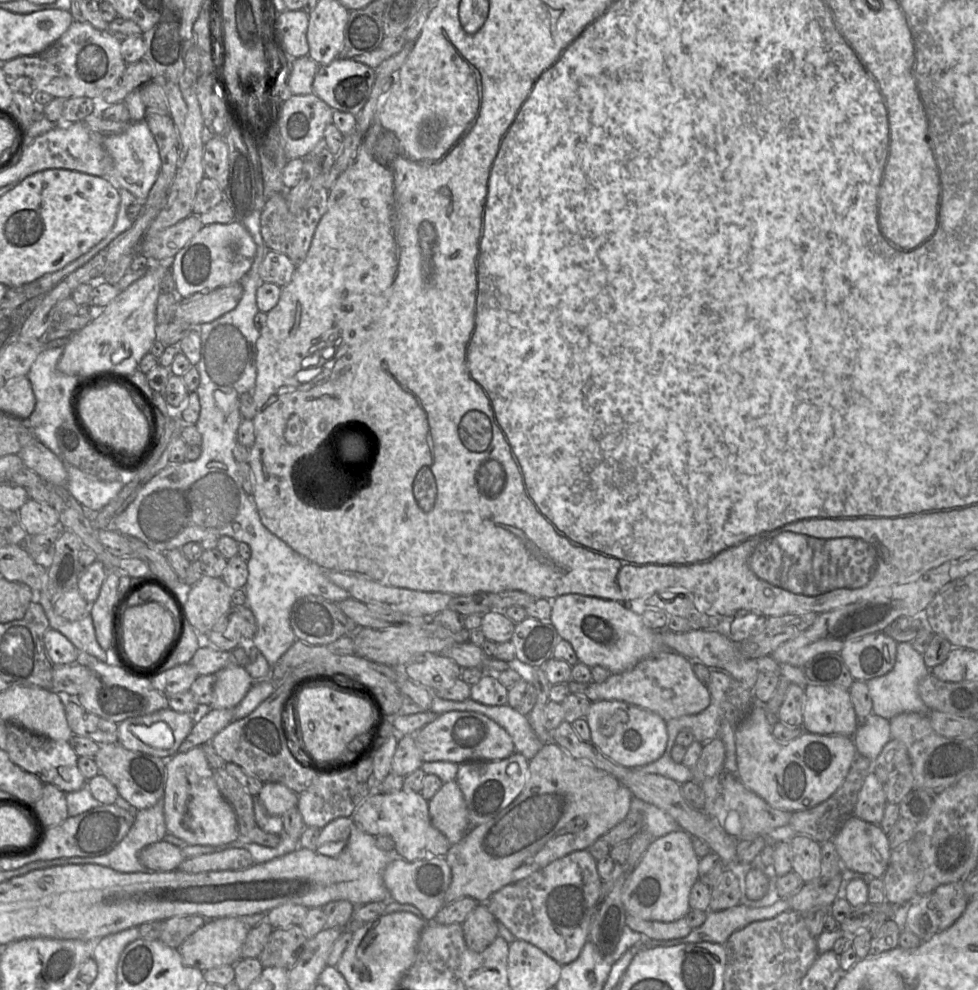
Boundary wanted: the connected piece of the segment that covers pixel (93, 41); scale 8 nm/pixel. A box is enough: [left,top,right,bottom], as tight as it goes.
[3,21,126,101]

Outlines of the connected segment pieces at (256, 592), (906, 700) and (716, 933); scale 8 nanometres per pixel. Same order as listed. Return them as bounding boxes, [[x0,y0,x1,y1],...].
[[112,208,350,669],[866,642,931,720],[644,899,791,946]]

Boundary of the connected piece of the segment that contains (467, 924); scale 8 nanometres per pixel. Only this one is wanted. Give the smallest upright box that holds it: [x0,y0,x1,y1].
[462,902,499,952]

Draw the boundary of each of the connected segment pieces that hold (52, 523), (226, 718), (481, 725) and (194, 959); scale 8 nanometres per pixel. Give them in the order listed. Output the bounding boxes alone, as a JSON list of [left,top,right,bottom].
[[18,499,60,536],[178,709,234,752],[414,711,515,763],[177,917,250,972]]

